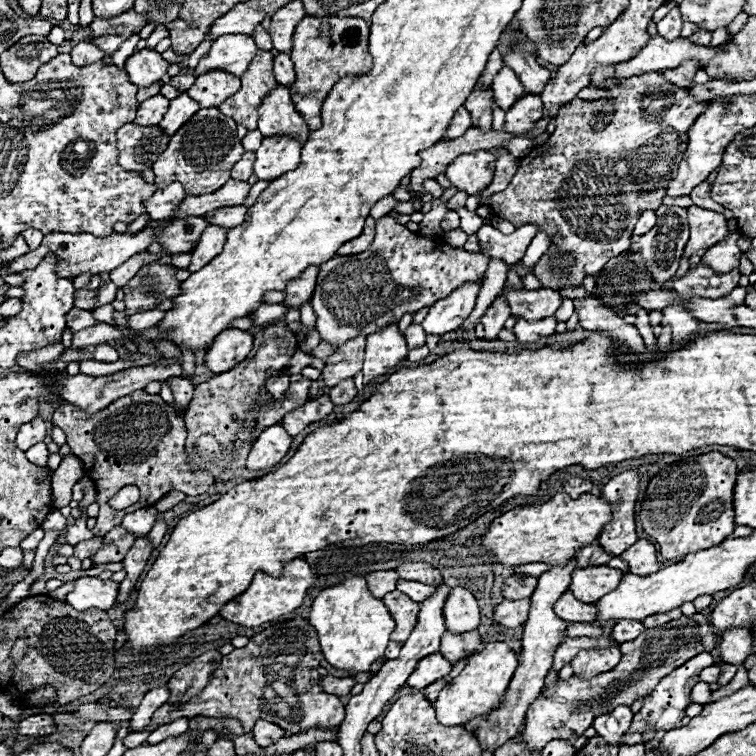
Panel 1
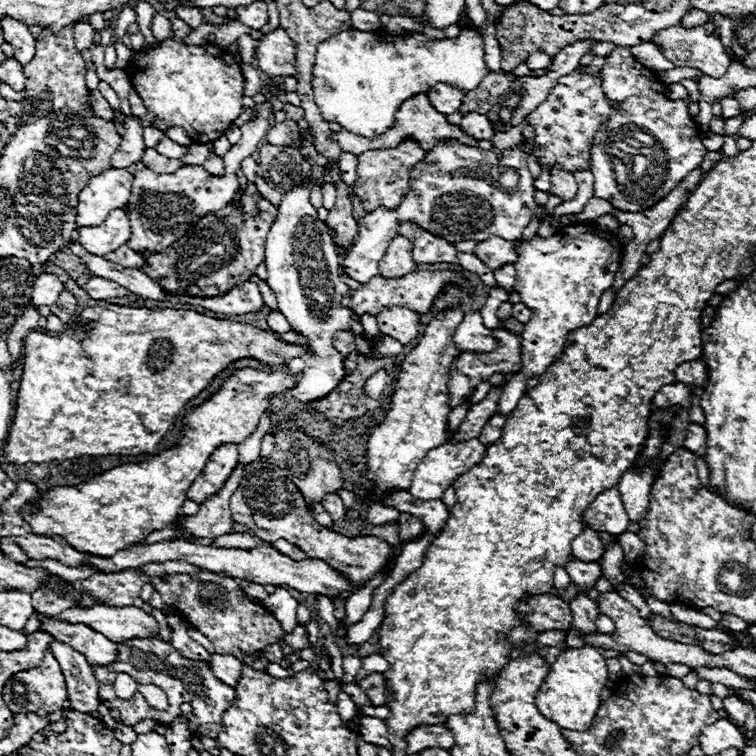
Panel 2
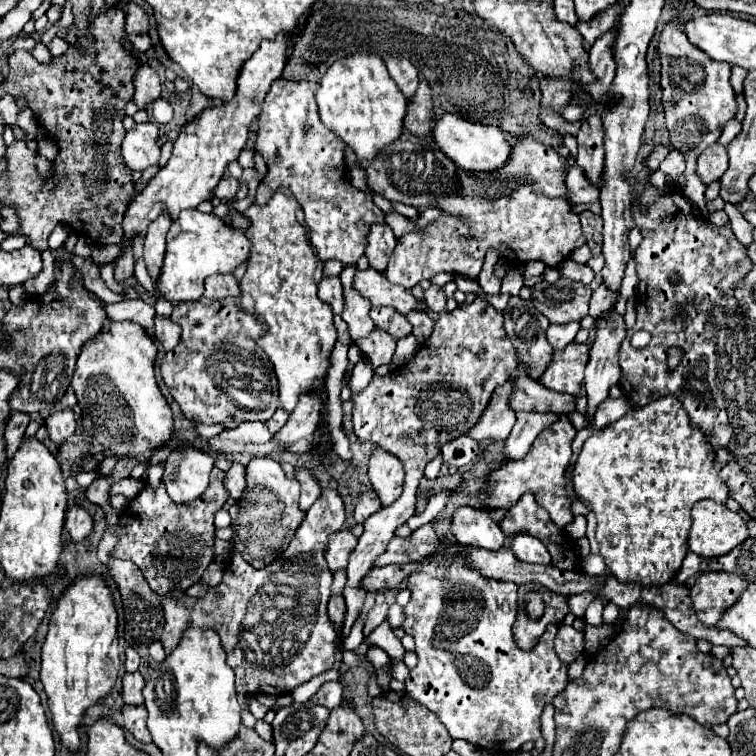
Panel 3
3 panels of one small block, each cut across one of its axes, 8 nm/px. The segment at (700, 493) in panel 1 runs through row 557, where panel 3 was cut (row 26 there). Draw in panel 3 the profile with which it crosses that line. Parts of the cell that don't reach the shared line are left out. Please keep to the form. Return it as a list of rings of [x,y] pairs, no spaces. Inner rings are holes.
[[[678,12],[672,20],[668,20],[662,28],[658,40],[658,54],[662,62],[662,104],[666,126],[670,132],[670,142],[676,150],[680,150],[686,158],[686,170],[682,192],[690,200],[704,200],[706,184],[696,174],[696,158],[718,140],[724,124],[734,118],[736,114],[736,96],[730,84],[732,66],[728,62],[712,60],[704,50],[694,46],[686,32],[684,24],[688,22],[684,12]]]

